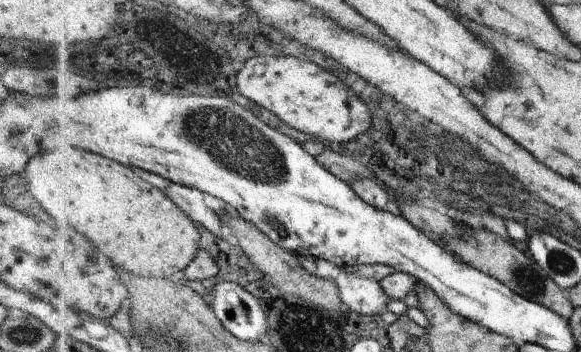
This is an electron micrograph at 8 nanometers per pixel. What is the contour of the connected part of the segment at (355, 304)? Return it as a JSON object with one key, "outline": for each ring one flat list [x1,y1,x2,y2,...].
{"outline":[[297,256,302,260,303,267,307,268,307,272,318,278,336,282,340,300,352,312,373,316,373,314,382,314,386,311,389,298,385,295,380,282,347,274,344,270,335,266,334,263,326,262,321,258]]}

